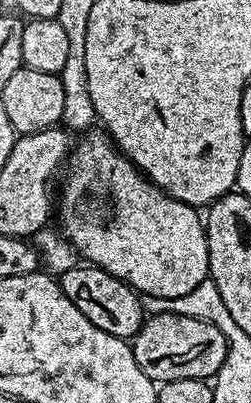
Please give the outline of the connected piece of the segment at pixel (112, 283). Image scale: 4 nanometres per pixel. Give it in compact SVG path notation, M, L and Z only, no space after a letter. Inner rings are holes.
M75 264L71 270L60 276L60 285L64 296L96 324L96 328L108 332L108 336L133 339L134 333L142 327L144 321L144 302L137 290L124 280L104 272L99 266Z

